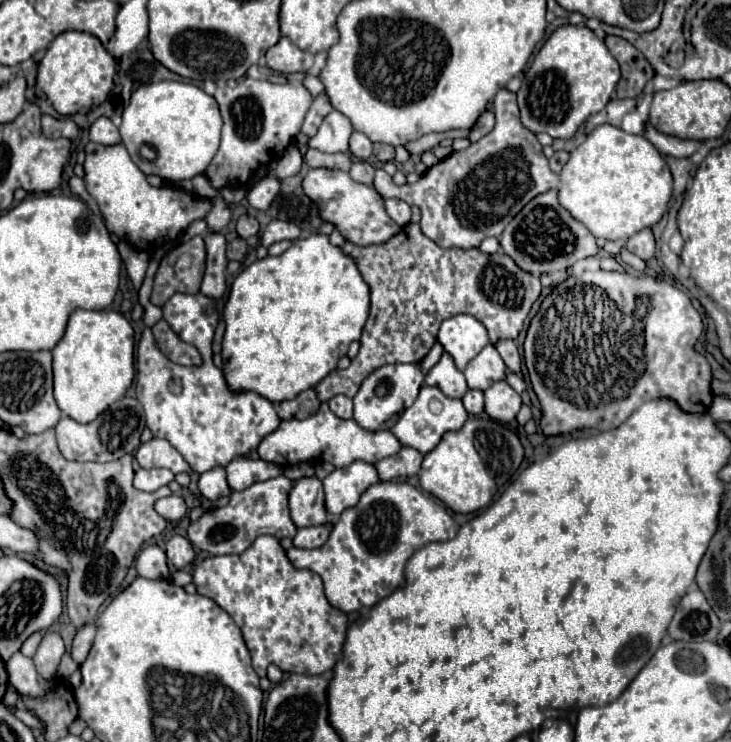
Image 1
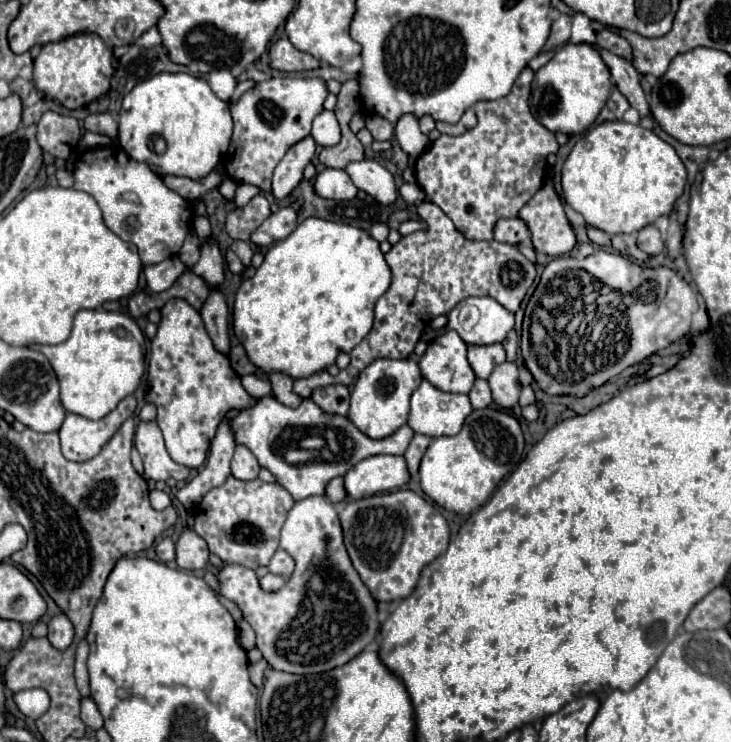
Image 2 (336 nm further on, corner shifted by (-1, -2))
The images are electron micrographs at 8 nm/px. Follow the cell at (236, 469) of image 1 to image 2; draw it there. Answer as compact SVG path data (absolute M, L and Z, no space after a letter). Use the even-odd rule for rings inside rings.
M238 445L232 457L232 475L242 481L252 481L258 477L258 471L260 471L260 465L256 457L250 453L250 449L244 445Z

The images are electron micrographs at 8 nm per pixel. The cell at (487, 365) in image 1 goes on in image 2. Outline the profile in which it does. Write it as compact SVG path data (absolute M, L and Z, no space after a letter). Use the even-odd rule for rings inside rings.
M500 343L482 345L482 347L476 347L476 345L468 347L468 363L474 369L478 379L488 379L492 369L504 361L506 361L506 355L504 355L504 349Z

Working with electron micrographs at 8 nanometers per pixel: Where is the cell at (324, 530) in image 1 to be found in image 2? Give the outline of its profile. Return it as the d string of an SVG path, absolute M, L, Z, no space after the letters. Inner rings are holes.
M278 549L272 557L272 561L268 563L268 569L270 569L270 573L290 577L292 571L294 571L294 559L288 553L284 553L284 549Z

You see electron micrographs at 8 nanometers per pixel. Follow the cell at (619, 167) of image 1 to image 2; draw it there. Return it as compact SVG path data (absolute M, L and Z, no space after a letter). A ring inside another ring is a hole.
M606 121L588 131L562 167L566 203L586 219L586 225L610 235L636 233L660 215L670 215L684 183L686 169L676 151L656 133L626 121Z

